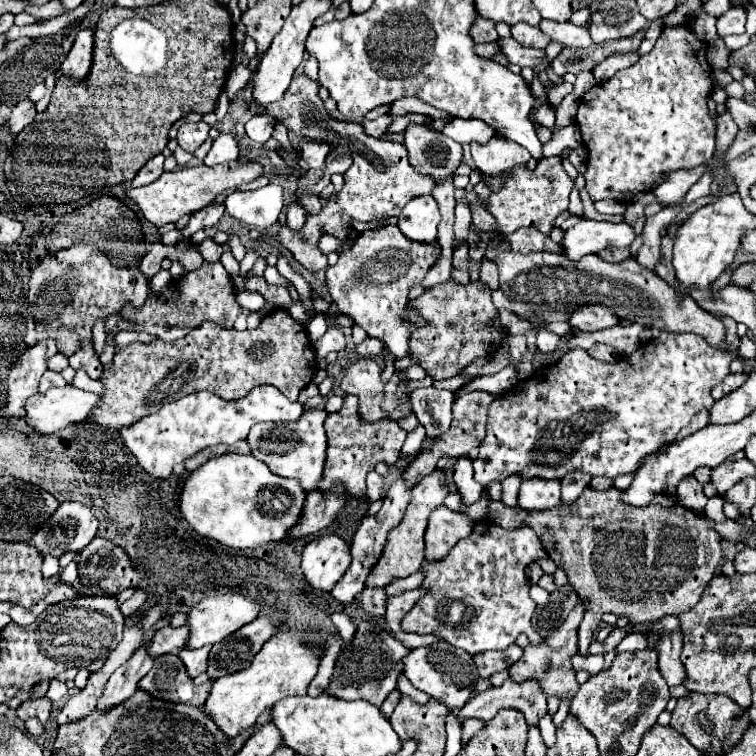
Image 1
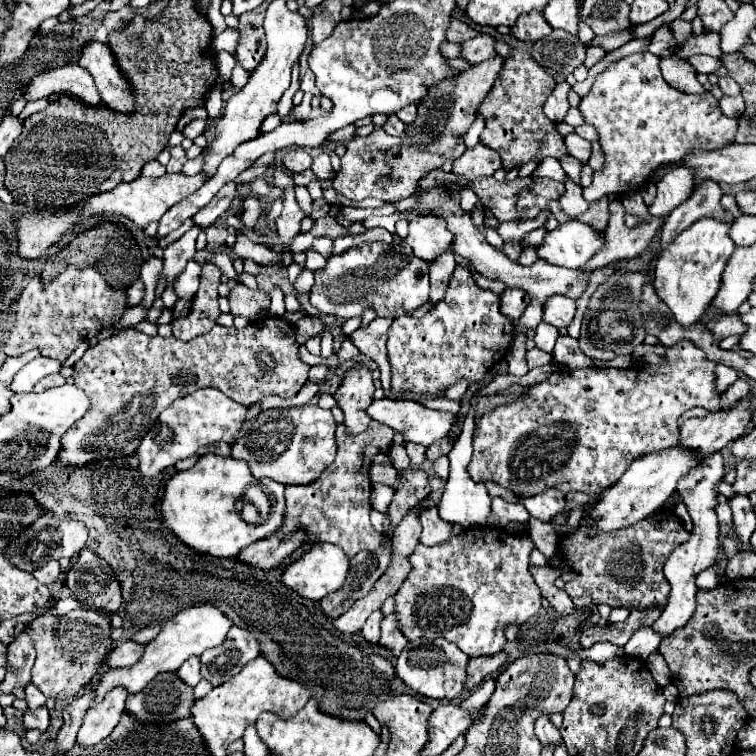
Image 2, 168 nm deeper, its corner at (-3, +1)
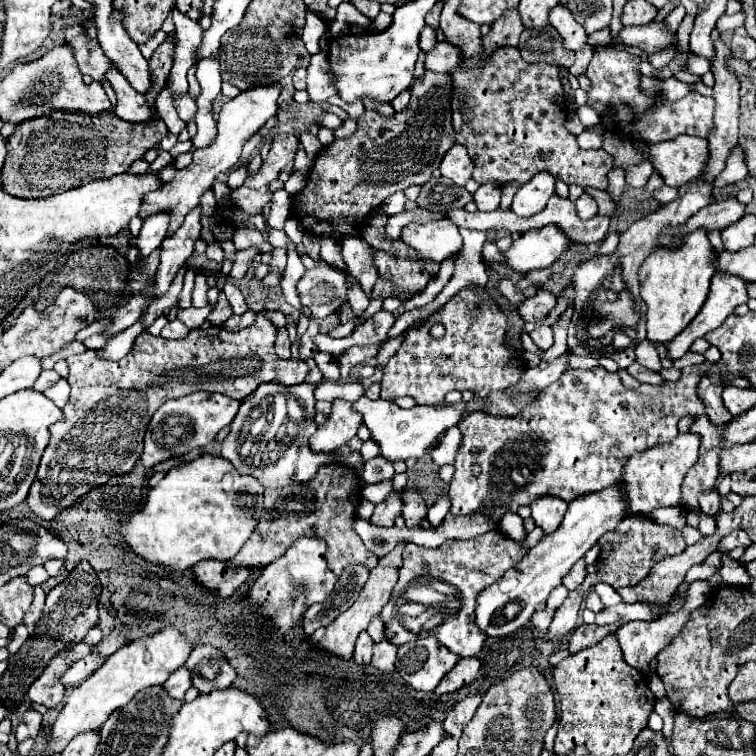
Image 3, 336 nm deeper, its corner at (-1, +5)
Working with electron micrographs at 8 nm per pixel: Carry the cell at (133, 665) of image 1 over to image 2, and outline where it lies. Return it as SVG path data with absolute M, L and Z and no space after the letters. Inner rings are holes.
M114 688L112 692L108 692L108 696L104 696L100 704L92 706L84 716L84 724L78 732L76 742L88 748L102 742L108 732L112 732L120 722L126 698L128 694L124 694L122 688Z

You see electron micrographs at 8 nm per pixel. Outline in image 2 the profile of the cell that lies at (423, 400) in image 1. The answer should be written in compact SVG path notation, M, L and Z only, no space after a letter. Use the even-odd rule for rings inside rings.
M408 443L405 446L411 466L420 466L426 460L426 448L419 444Z

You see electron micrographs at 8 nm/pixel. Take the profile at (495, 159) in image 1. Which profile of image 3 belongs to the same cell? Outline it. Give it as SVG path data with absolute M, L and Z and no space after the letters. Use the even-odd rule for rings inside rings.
M454 144L446 152L446 156L442 158L442 164L440 164L440 174L450 178L458 186L464 186L468 182L468 178L472 176L472 170L474 170L474 164L468 158L468 152L462 144Z

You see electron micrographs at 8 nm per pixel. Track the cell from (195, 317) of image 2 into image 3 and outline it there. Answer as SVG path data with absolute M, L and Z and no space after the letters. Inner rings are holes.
M176 318L176 320L172 320L172 322L168 322L166 326L164 326L164 330L162 330L162 334L160 336L164 336L164 338L182 338L182 336L186 336L190 330Z

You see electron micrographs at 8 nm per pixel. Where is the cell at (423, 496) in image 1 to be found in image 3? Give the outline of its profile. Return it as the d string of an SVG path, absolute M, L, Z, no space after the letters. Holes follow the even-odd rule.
M398 544L390 554L386 554L384 558L380 558L378 566L370 570L370 576L368 576L368 580L366 580L366 584L364 584L364 588L362 588L362 592L360 592L360 598L358 598L346 612L342 612L330 626L316 630L316 632L312 634L312 638L310 638L310 646L314 646L314 648L320 650L320 652L326 652L326 654L330 654L330 656L338 656L338 658L342 658L342 660L350 660L350 658L352 658L352 654L354 654L354 644L356 644L358 634L368 628L370 620L372 620L376 614L382 612L384 604L388 602L388 598L390 598L390 594L392 594L394 584L398 582L398 570L400 570L400 566L402 566L402 550L404 550L404 544Z

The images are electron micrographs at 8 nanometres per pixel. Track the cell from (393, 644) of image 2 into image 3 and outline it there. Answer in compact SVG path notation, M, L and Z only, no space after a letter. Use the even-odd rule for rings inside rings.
M388 640L374 644L374 656L372 656L372 666L380 672L392 672L394 662L396 662L396 646L392 646Z

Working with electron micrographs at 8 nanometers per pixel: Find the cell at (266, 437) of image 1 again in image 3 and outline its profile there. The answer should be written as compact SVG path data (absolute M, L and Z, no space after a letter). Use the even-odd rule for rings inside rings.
M260 384L252 396L240 402L238 414L230 422L230 432L222 442L222 458L226 458L240 474L254 476L264 488L282 490L294 482L302 484L318 472L330 458L342 458L352 467L362 464L360 452L351 451L348 445L336 454L314 454L308 438L316 432L314 422L314 388L316 384Z

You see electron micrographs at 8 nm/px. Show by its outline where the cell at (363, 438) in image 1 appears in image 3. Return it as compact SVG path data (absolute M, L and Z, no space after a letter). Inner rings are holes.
M342 464L320 468L316 476L304 484L304 494L300 492L300 498L290 494L286 496L284 490L266 488L264 490L266 512L262 512L262 520L256 524L250 540L246 540L246 544L240 548L238 556L230 558L226 564L250 570L264 568L272 560L280 558L294 540L304 536L316 536L326 540L328 546L326 562L330 564L330 570L334 574L340 576L346 566L354 564L362 564L364 568L372 570L378 564L378 558L366 550L360 536L352 530L358 502L360 502L360 480L354 470Z

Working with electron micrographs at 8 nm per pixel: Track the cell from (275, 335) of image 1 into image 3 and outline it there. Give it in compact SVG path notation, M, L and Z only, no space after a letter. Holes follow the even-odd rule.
M256 314L254 324L238 332L226 332L224 328L218 326L212 326L208 330L196 328L180 340L166 340L162 336L152 336L148 332L142 332L134 342L134 348L120 362L98 360L94 350L86 350L84 354L70 356L66 360L70 368L70 374L66 376L72 388L70 400L62 408L64 420L50 426L50 442L42 454L36 480L30 486L26 498L28 508L38 518L52 522L64 508L72 506L78 498L92 492L92 488L106 484L112 476L128 474L138 462L138 458L142 456L148 422L164 400L180 398L198 390L220 392L234 400L244 400L258 388L260 382L280 382L286 386L300 384L310 370L308 364L294 358L280 360L274 352L274 340L276 340L276 326L264 314Z

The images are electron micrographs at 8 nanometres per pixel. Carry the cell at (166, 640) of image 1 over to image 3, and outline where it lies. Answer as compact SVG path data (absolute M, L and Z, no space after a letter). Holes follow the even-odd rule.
M88 654L86 658L78 660L74 666L70 666L64 674L62 674L62 684L66 684L66 688L78 686L82 680L86 680L91 676L102 664L104 664L104 656L98 654Z

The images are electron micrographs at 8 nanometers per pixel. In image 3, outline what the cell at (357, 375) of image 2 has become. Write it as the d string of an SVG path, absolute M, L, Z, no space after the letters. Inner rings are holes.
M336 400L332 404L332 414L326 424L318 426L314 436L310 438L310 448L314 452L338 452L350 438L356 436L358 426L362 424L362 416L350 408L348 402Z

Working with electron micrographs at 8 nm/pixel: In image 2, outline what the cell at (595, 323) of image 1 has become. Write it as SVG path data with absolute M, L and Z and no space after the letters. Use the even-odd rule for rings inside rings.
M550 296L548 304L544 306L544 322L552 324L558 330L568 328L574 320L574 314L576 306L574 300L568 296Z

